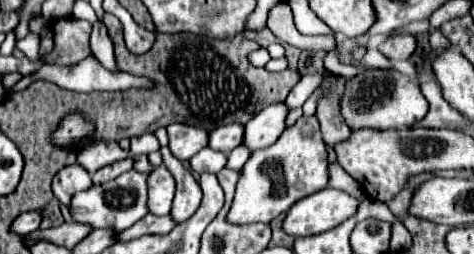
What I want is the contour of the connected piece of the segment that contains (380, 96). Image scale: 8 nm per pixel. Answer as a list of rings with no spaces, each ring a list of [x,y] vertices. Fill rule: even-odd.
[[[364,67],[352,79],[346,79],[346,89],[340,95],[340,113],[350,129],[402,129],[420,121],[428,111],[428,101],[422,97],[420,85],[408,75],[392,69]]]

